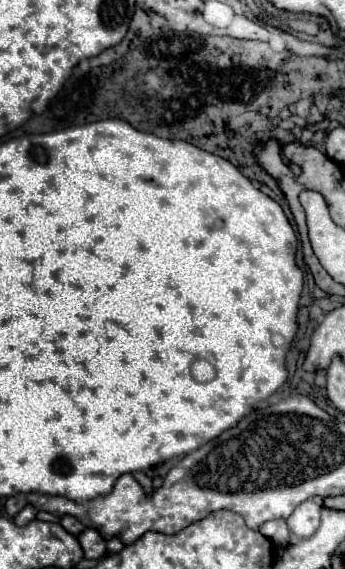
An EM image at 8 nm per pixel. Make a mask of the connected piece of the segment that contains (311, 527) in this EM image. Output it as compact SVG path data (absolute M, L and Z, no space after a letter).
M312 499L300 503L300 507L296 507L296 511L286 519L292 535L296 535L300 539L314 535L320 525L320 511L322 511L322 507L318 503L314 503Z

